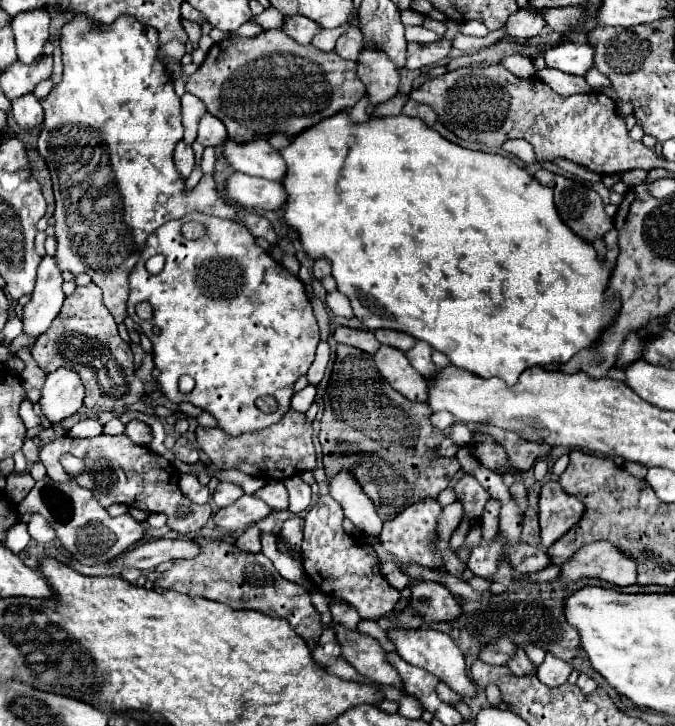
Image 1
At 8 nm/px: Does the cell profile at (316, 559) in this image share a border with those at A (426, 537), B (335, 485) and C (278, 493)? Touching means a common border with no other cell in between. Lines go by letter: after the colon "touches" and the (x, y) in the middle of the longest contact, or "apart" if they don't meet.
A: touches (388, 581)
B: touches (338, 503)
C: apart

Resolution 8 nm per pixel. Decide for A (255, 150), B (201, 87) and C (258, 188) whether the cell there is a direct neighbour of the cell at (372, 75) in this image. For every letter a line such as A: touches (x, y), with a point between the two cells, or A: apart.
A: apart
B: touches (360, 80)
C: apart

